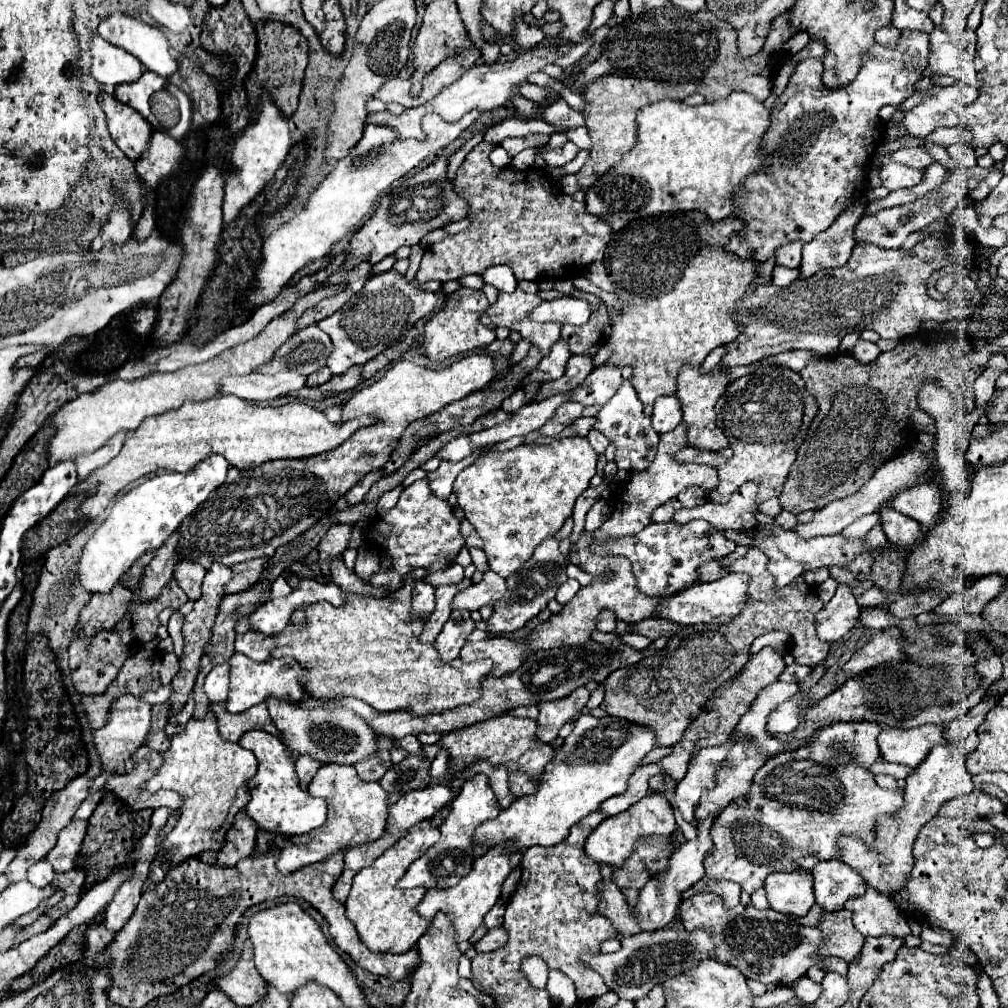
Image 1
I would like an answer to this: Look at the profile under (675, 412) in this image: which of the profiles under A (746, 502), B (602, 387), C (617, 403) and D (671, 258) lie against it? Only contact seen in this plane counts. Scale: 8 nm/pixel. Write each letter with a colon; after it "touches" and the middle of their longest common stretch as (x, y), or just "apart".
A: apart
B: apart
C: touches (652, 426)
D: touches (657, 399)

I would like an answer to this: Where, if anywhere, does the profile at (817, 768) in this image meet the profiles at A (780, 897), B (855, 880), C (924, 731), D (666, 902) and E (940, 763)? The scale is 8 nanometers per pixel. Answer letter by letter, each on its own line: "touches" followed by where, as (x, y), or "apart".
A: touches (784, 871)
B: touches (822, 861)
C: touches (877, 742)
D: touches (711, 848)
E: touches (874, 831)

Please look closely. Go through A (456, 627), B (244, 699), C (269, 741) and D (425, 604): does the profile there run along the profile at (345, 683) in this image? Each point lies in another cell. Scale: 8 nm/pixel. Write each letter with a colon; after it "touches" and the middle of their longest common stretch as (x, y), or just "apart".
A: touches (440, 655)
B: touches (300, 664)
C: apart
D: touches (412, 591)

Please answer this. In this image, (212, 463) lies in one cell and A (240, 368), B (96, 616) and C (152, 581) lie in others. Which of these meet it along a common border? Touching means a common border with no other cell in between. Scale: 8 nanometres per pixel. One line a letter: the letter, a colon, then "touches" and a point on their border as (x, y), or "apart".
A: apart
B: touches (106, 591)
C: touches (166, 540)

